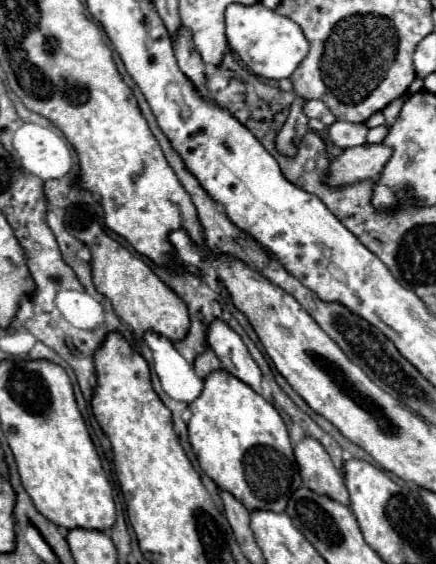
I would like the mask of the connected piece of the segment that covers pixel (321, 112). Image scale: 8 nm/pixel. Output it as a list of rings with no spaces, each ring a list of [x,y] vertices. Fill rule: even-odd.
[[[315,99],[307,101],[307,103],[303,105],[303,113],[305,113],[307,117],[317,117],[317,119],[321,119],[325,125],[335,123],[335,117],[333,117],[331,111],[323,105],[323,101],[315,101]]]

